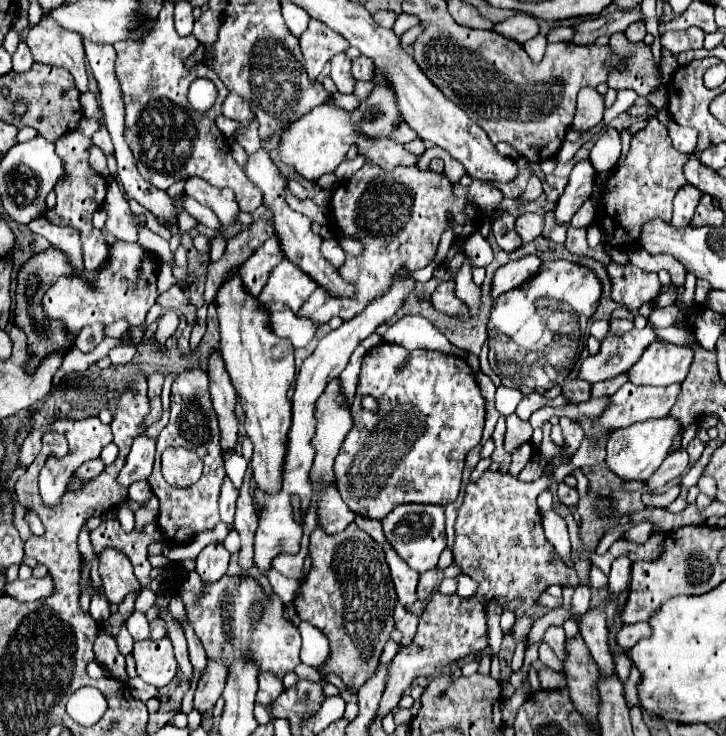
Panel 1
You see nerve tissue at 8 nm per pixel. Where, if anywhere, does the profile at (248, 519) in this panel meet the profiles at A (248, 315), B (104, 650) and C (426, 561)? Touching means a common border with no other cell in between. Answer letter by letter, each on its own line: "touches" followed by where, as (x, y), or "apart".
A: touches (252, 472)
B: apart
C: apart

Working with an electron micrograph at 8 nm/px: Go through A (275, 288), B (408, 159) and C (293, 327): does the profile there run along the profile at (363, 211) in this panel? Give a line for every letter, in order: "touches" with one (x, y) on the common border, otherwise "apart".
A: touches (307, 299)
B: touches (388, 170)
C: touches (308, 318)

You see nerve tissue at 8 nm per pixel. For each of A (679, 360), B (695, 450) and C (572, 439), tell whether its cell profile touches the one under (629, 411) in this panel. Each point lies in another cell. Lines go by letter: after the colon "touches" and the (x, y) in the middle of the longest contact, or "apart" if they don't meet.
A: touches (653, 385)
B: apart
C: touches (581, 427)

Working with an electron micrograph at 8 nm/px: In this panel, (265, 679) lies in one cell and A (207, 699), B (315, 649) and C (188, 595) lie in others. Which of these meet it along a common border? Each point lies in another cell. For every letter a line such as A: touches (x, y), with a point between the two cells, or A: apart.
A: apart
B: apart
C: touches (271, 673)

